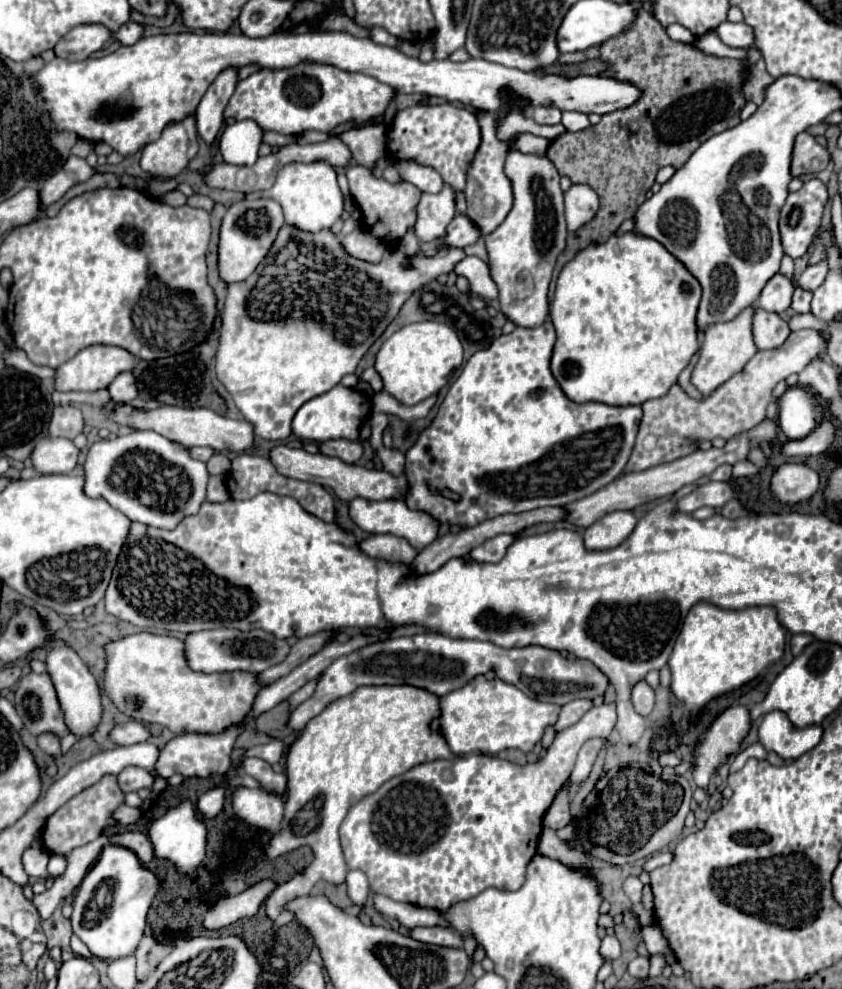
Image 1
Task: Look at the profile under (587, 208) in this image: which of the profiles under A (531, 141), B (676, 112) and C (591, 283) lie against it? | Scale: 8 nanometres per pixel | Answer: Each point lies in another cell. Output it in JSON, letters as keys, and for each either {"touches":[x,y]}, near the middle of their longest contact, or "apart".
{"A":"apart","B":{"touches":[592,217]},"C":"apart"}

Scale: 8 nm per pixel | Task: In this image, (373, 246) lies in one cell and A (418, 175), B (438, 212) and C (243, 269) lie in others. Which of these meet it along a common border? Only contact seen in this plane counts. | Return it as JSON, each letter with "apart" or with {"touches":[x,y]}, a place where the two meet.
{"A":"apart","B":"apart","C":"apart"}

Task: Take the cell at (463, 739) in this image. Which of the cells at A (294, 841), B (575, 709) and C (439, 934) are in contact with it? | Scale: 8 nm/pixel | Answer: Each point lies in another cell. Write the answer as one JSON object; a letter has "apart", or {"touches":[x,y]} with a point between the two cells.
{"A":{"touches":[438,731]},"B":{"touches":[558,717]},"C":"apart"}

